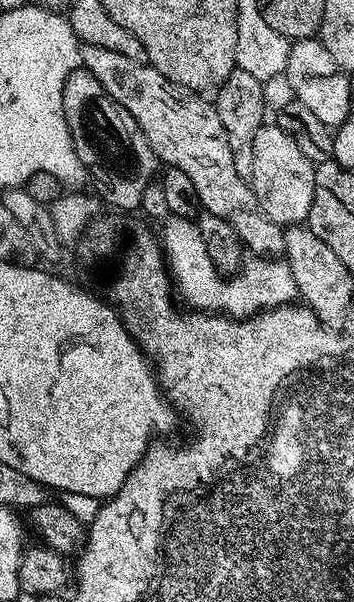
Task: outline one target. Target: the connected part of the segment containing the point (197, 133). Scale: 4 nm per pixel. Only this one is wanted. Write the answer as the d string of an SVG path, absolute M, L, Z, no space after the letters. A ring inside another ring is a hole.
M85 45L80 51L81 66L100 85L104 85L115 101L140 125L148 145L166 167L188 173L202 202L202 210L216 214L234 226L243 248L254 257L282 257L286 254L286 233L283 224L273 223L262 214L249 182L236 173L232 149L220 125L218 108L209 98L197 91L189 91L179 83L164 77L145 62L137 63L124 53L100 49L100 45Z

